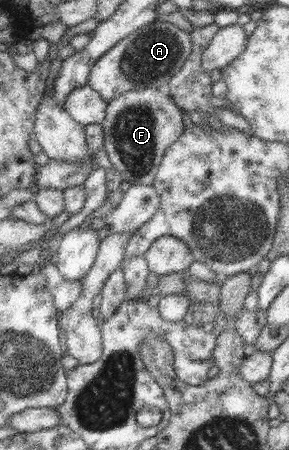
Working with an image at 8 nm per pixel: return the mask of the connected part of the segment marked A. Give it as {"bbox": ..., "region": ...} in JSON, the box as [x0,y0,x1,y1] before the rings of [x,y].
{"bbox":[86,17,190,103],"region":[[[158,17],[153,23],[140,27],[120,39],[111,49],[98,57],[90,68],[86,84],[106,103],[127,91],[157,84],[165,87],[169,79],[179,72],[190,51],[188,33]]]}

